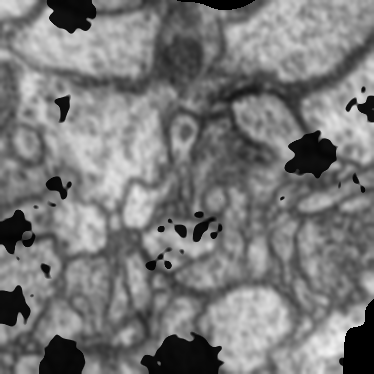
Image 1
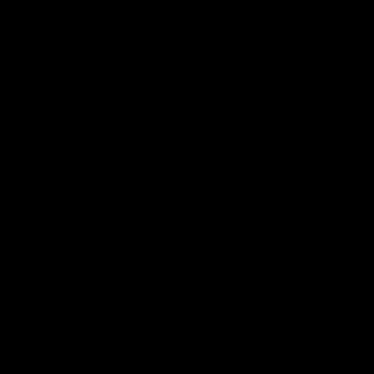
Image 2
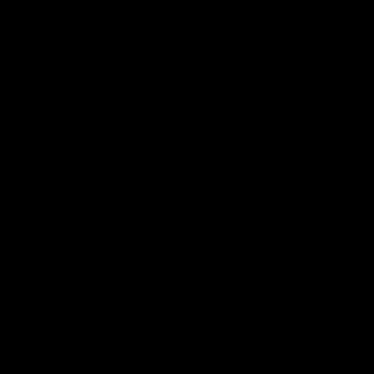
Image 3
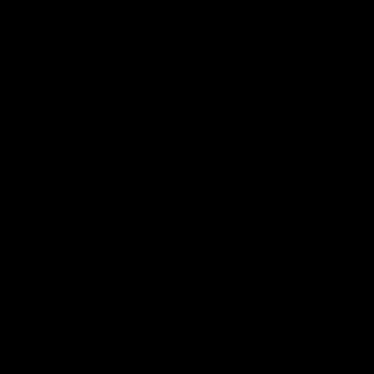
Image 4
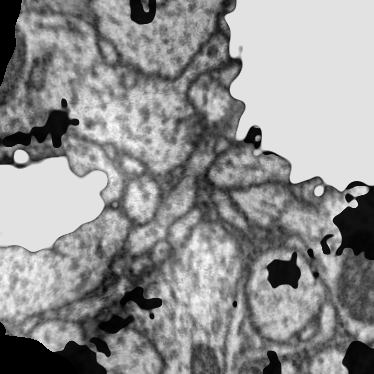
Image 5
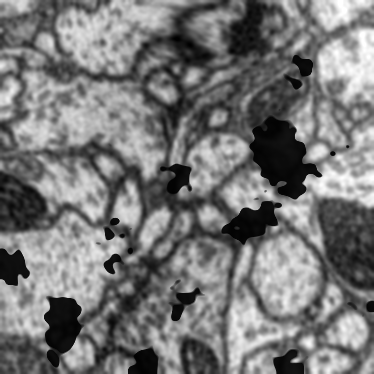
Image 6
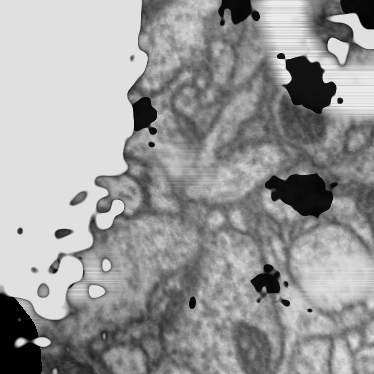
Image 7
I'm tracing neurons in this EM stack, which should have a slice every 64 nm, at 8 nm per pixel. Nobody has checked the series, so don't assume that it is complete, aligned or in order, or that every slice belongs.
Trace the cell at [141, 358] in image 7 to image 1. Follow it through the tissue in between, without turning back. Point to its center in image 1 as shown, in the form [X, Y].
[32, 372]

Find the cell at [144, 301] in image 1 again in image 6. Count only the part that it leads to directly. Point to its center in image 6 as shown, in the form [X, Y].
[126, 214]

